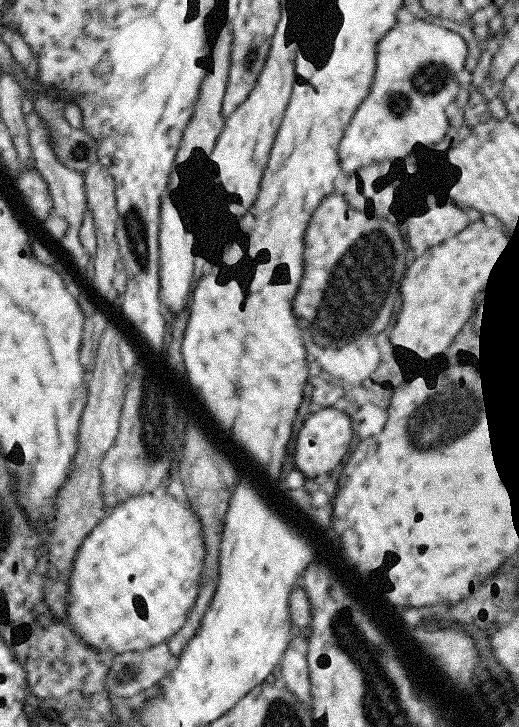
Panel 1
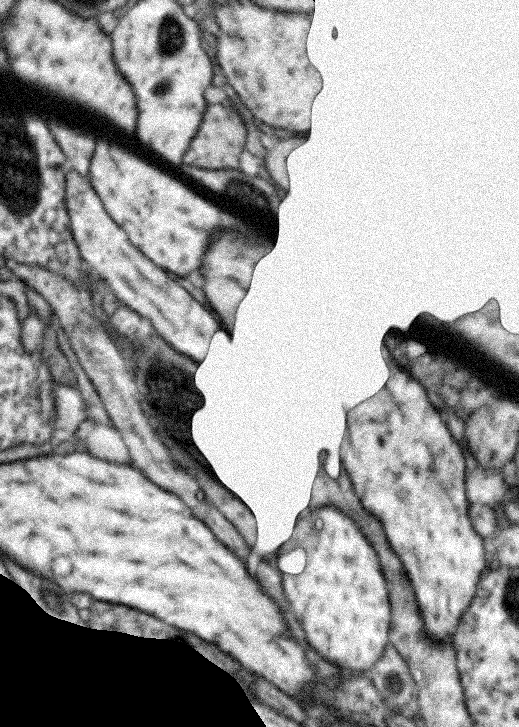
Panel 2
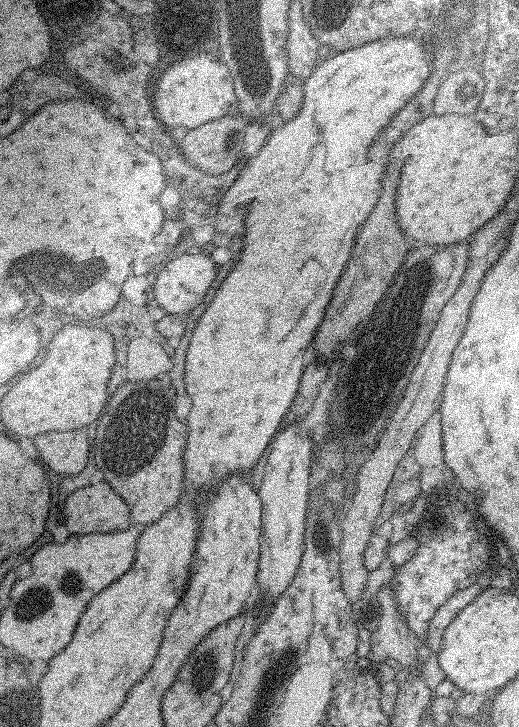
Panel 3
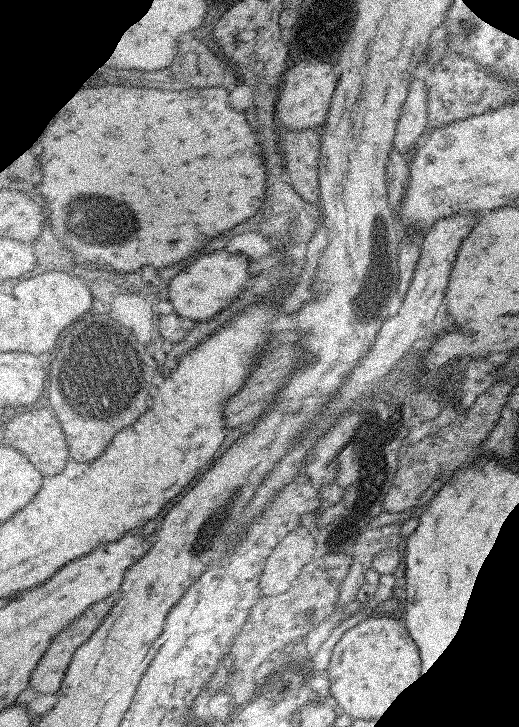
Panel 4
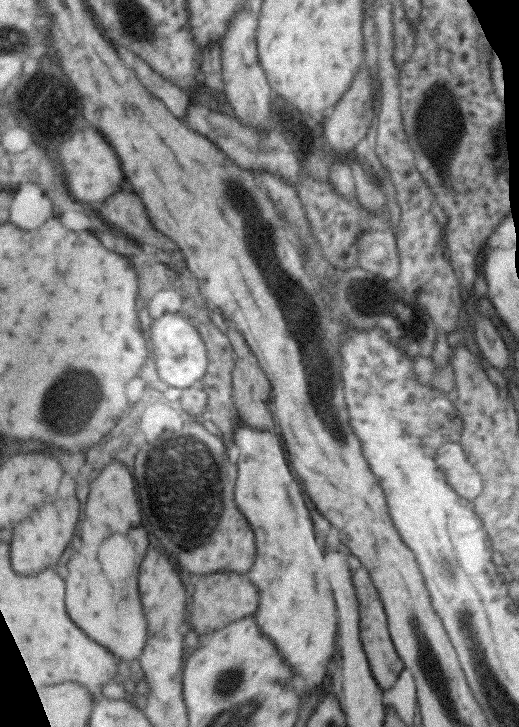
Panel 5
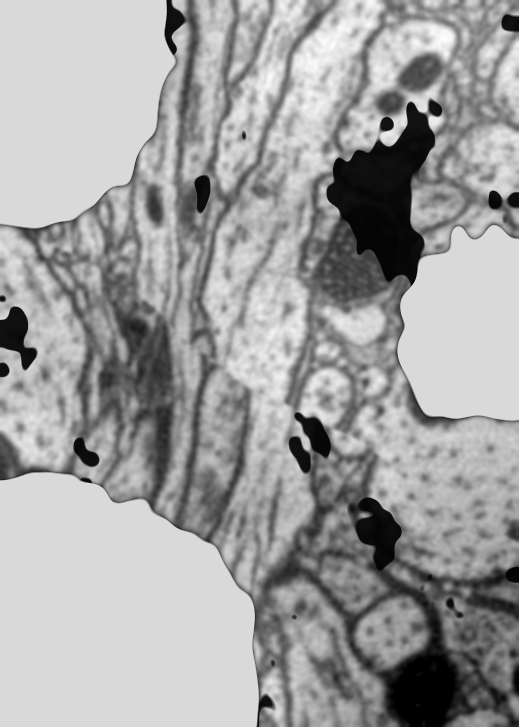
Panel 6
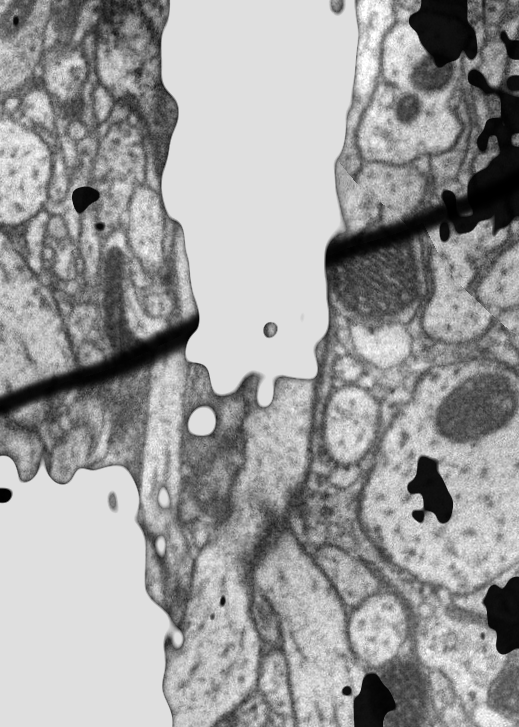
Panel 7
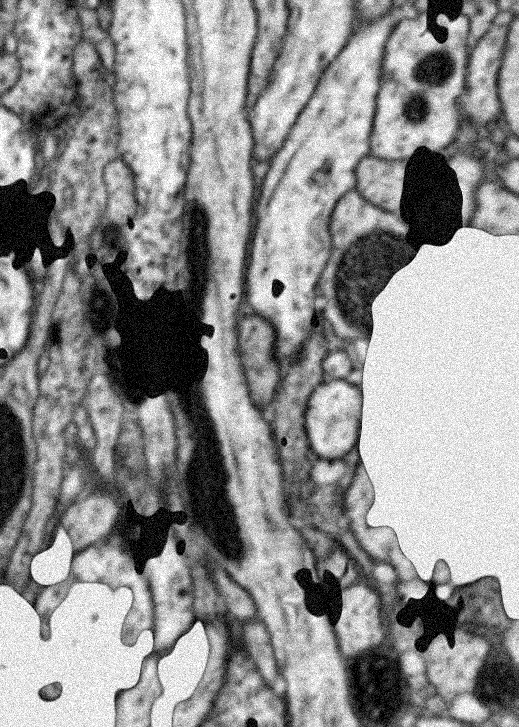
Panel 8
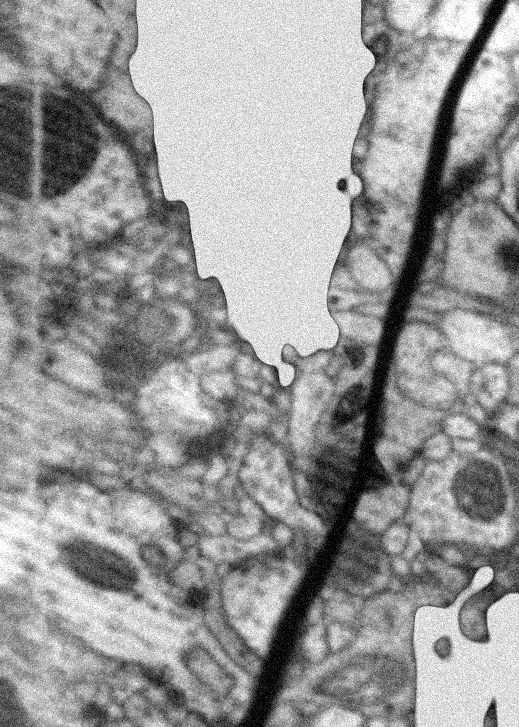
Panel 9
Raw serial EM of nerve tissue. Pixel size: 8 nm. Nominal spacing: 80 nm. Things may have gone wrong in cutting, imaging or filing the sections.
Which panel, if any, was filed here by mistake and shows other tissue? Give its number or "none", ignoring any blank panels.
9

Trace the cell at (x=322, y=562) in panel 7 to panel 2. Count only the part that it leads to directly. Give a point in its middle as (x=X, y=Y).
(x=492, y=431)

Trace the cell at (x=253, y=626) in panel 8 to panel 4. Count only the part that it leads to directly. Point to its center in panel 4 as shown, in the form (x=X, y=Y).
(x=411, y=125)

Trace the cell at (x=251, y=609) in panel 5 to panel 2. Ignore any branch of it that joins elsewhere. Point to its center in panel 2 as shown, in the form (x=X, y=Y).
(x=216, y=147)

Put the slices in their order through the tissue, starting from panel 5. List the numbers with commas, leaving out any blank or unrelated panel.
5, 8, 4, 7, 6, 1, 3, 2

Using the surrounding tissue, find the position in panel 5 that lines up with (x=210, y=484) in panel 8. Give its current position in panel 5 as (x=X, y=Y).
(x=252, y=224)

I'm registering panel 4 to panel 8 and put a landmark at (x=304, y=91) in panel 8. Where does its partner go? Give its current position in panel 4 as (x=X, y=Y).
(x=65, y=573)

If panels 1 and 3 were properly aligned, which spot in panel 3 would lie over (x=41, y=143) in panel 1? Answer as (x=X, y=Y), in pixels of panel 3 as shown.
(x=402, y=628)

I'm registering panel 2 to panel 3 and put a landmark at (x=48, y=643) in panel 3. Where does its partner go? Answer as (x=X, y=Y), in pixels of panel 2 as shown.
(x=122, y=48)

